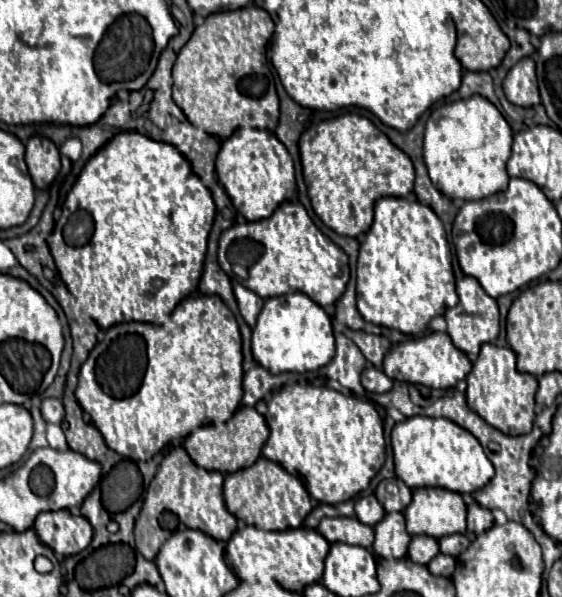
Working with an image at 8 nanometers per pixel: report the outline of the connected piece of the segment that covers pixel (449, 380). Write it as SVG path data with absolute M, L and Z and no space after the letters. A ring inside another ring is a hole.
M432 332L428 336L406 340L394 346L384 358L384 372L388 378L398 382L422 384L428 388L454 388L460 380L468 376L472 370L472 362L466 354L462 354L450 340L446 332Z

